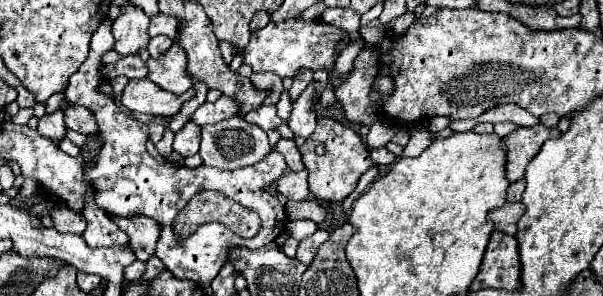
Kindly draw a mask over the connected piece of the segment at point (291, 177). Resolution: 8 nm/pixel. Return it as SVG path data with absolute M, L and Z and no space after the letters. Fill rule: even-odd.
M307 169L299 173L287 173L277 181L277 191L289 199L307 199L309 197L309 185L307 185Z

